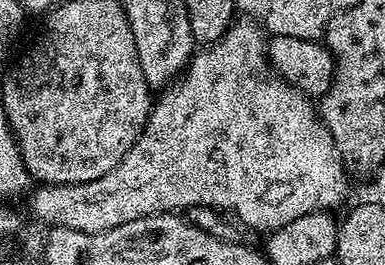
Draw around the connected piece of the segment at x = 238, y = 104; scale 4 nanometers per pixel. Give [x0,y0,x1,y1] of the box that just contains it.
[31,23,349,233]

